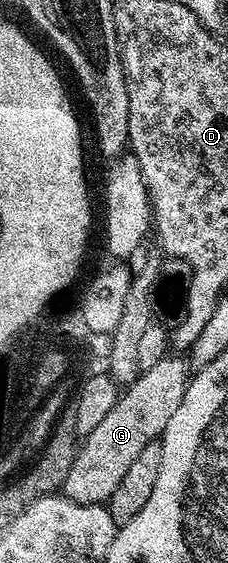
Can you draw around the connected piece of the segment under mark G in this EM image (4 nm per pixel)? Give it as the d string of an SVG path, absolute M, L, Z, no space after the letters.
M167 355L152 367L141 370L138 378L121 390L116 407L97 425L87 437L81 438L75 461L68 477L64 479L61 492L76 503L100 505L109 502L112 491L124 474L132 459L148 447L148 443L159 440L168 427L168 419L176 412L176 407L186 394L186 386L192 376L188 361L182 355Z

